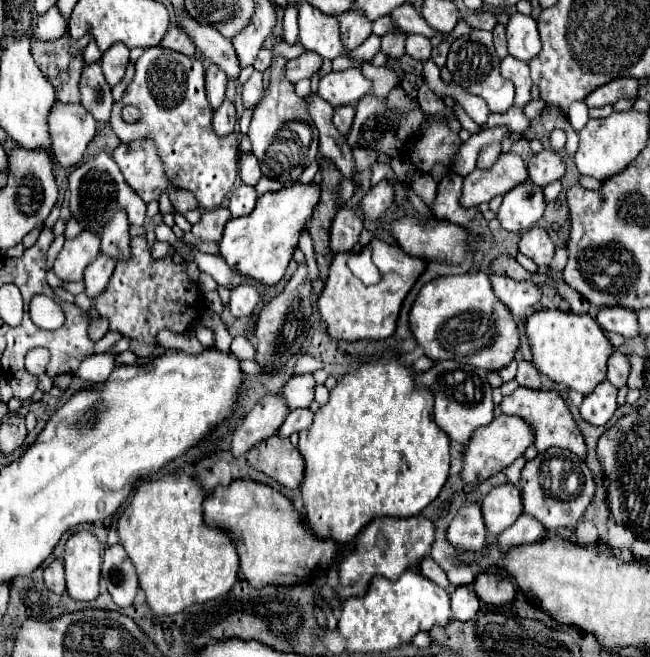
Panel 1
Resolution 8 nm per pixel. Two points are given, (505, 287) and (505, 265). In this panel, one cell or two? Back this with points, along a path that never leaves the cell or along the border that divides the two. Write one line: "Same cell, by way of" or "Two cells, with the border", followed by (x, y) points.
Two cells, with the border (491, 275), (508, 275), (510, 278), (513, 278), (517, 281), (535, 281)

